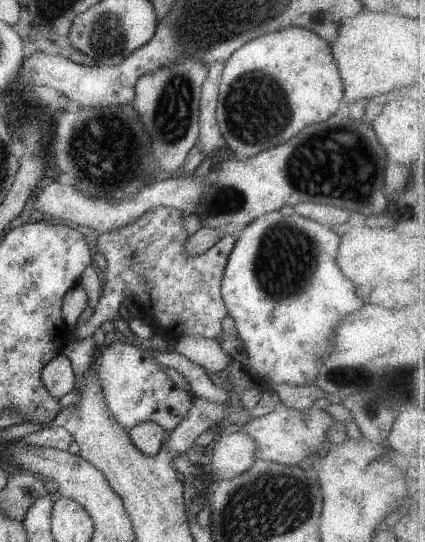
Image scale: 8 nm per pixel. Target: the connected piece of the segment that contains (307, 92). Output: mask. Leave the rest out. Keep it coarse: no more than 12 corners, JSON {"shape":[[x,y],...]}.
{"shape":[[311,30],[225,60],[215,121],[247,159],[330,118],[343,84]]}

